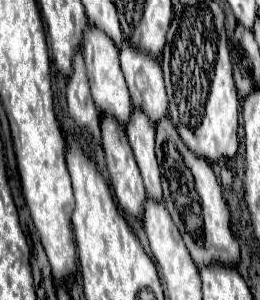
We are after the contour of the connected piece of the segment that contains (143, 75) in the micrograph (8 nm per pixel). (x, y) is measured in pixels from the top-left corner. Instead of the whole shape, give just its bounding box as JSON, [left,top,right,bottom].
[119,43,167,123]

